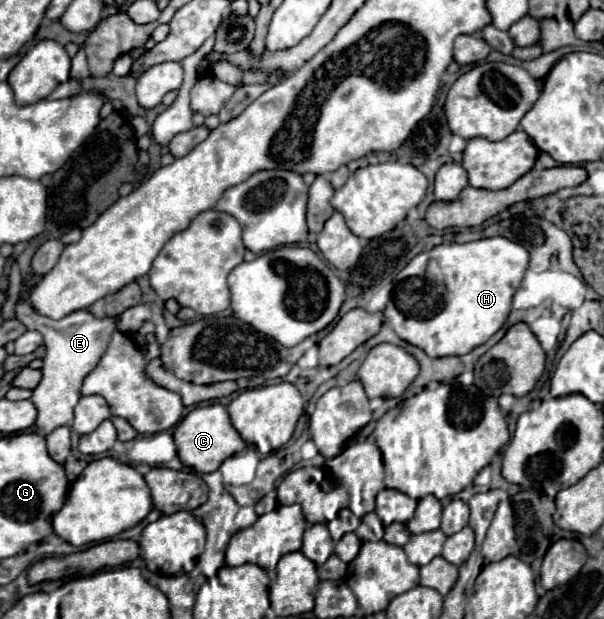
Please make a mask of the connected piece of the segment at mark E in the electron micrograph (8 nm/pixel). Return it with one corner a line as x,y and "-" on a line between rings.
18,302
16,308
16,318
28,328
36,330
44,336
46,344
46,356
44,356
44,366
42,366
42,380
32,392
32,404
38,410
36,418
36,428
42,430
44,434
50,434
58,426
70,426
72,422
72,410
80,400
80,386
84,376
98,364
114,328
116,318
94,318
86,310
72,312
60,320
52,320
46,316
38,316
34,308
30,308
28,302

